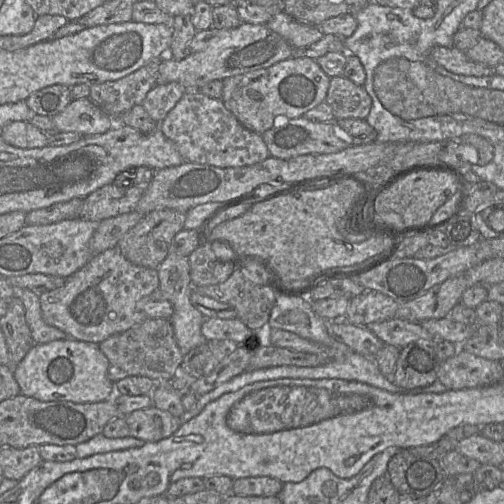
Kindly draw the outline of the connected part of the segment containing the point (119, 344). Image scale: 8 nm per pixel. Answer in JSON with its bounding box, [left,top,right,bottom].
[99,319,183,383]

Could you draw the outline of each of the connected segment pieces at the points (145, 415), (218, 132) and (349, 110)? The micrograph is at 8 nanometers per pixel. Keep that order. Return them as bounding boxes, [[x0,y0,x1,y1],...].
[[125,405,181,442],[159,91,270,168],[325,76,372,120]]

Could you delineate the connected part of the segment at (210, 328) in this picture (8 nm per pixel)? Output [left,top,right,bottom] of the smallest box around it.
[201,318,260,345]

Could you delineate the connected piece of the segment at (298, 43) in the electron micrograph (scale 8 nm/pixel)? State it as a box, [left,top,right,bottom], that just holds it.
[266,11,324,48]

